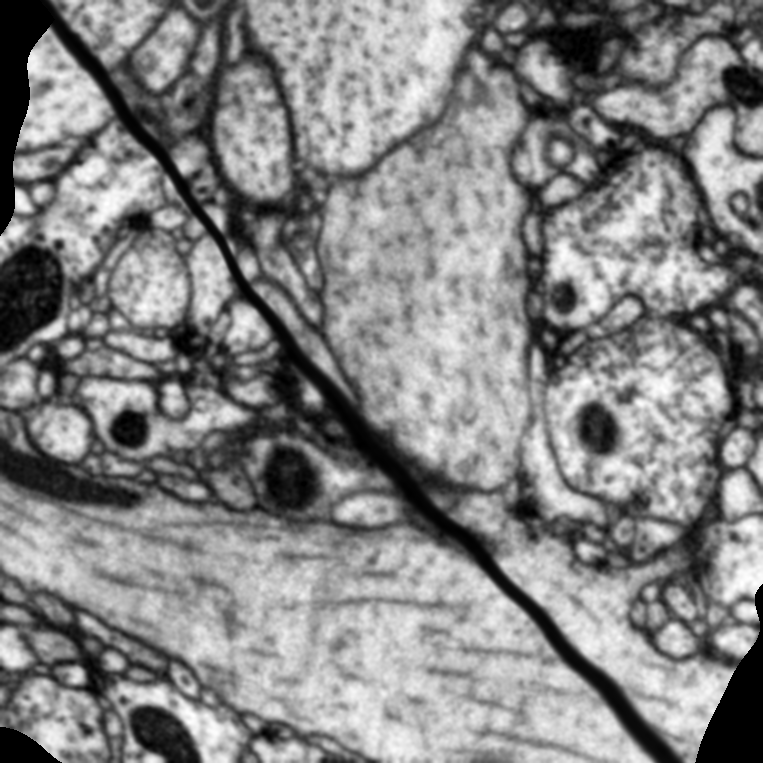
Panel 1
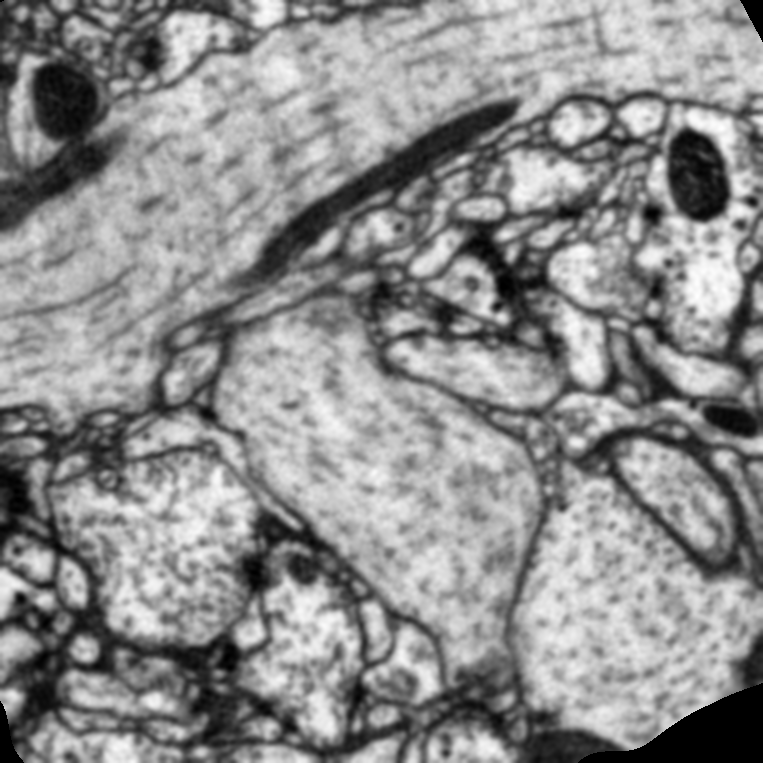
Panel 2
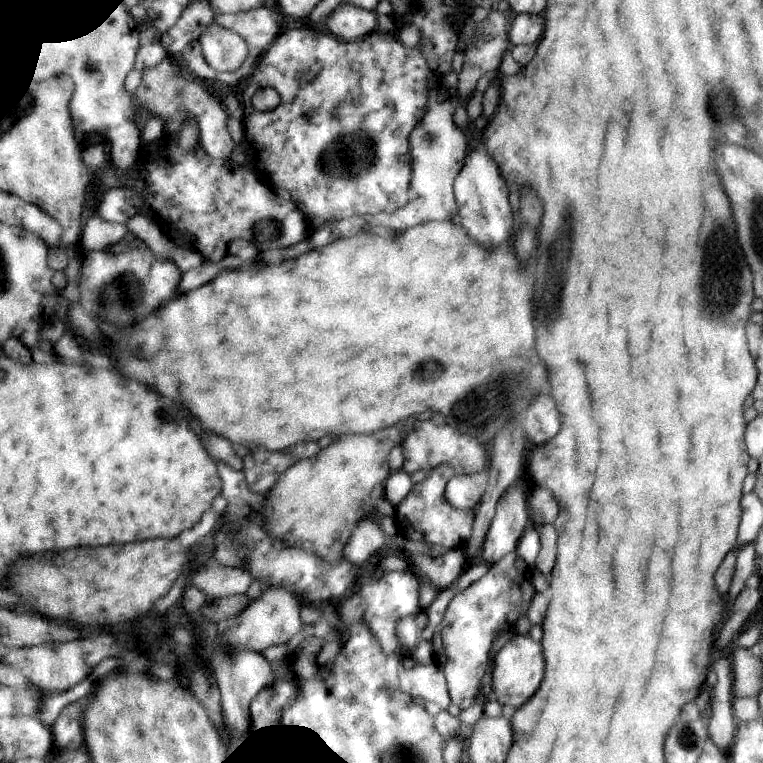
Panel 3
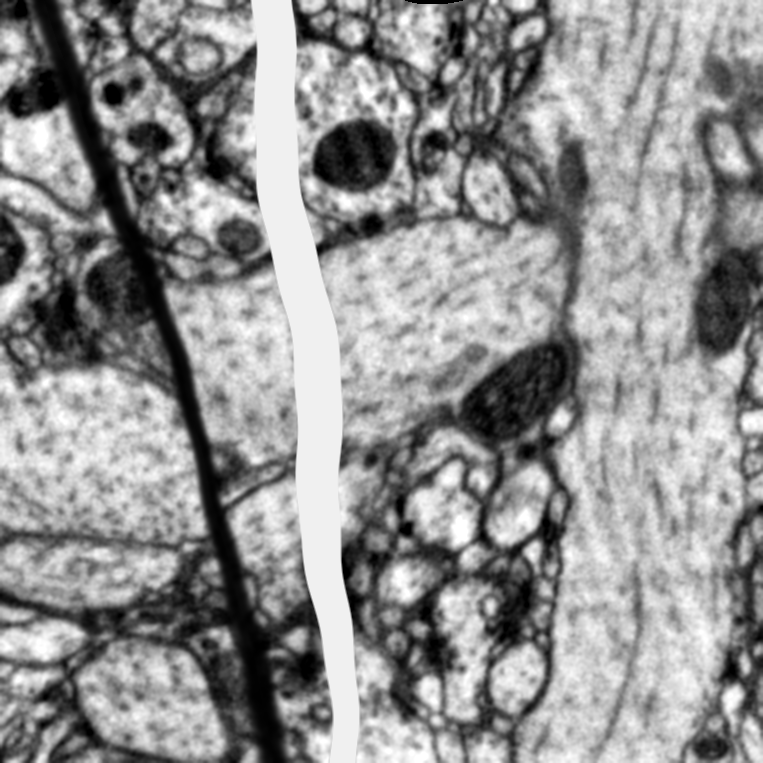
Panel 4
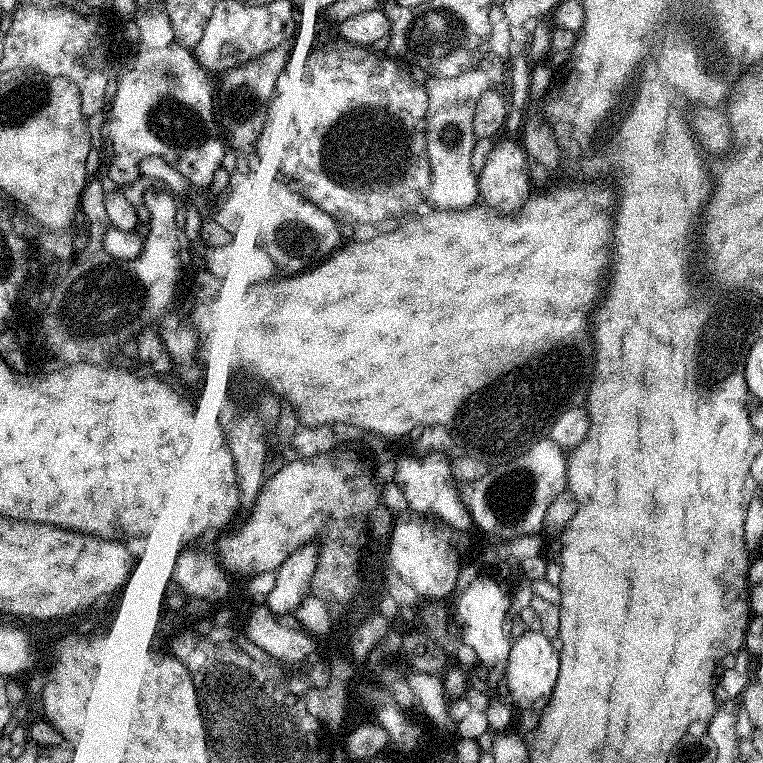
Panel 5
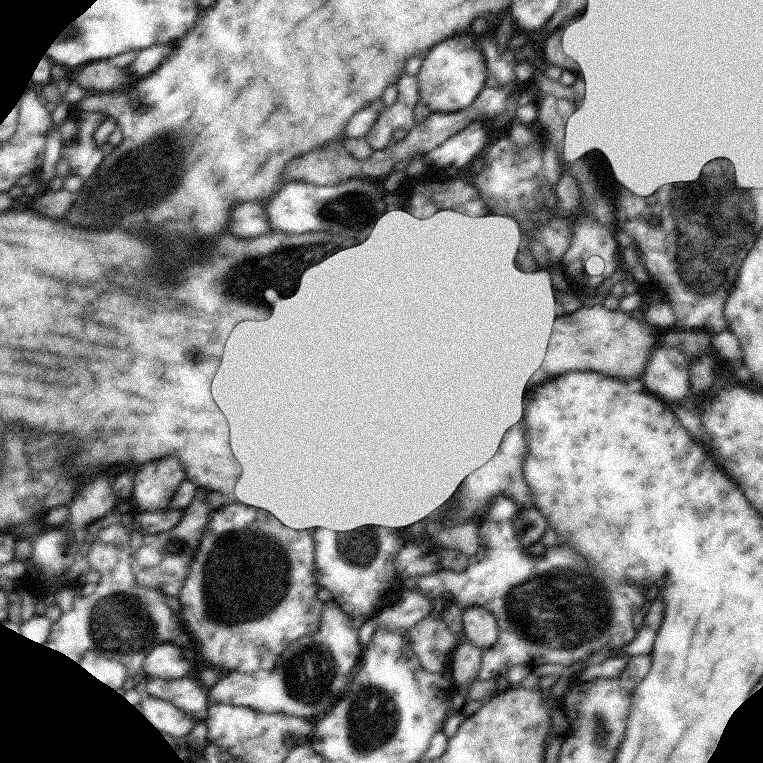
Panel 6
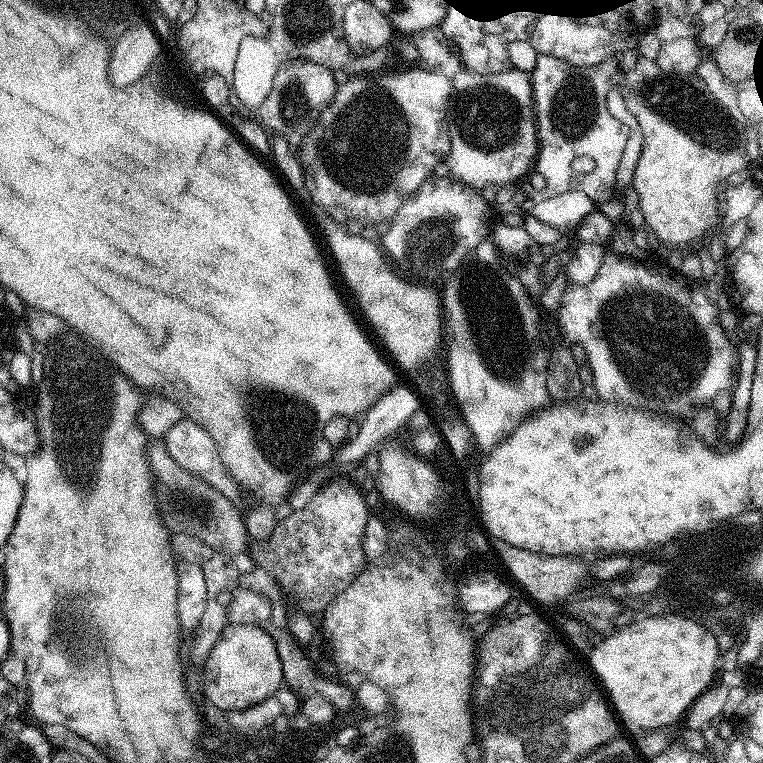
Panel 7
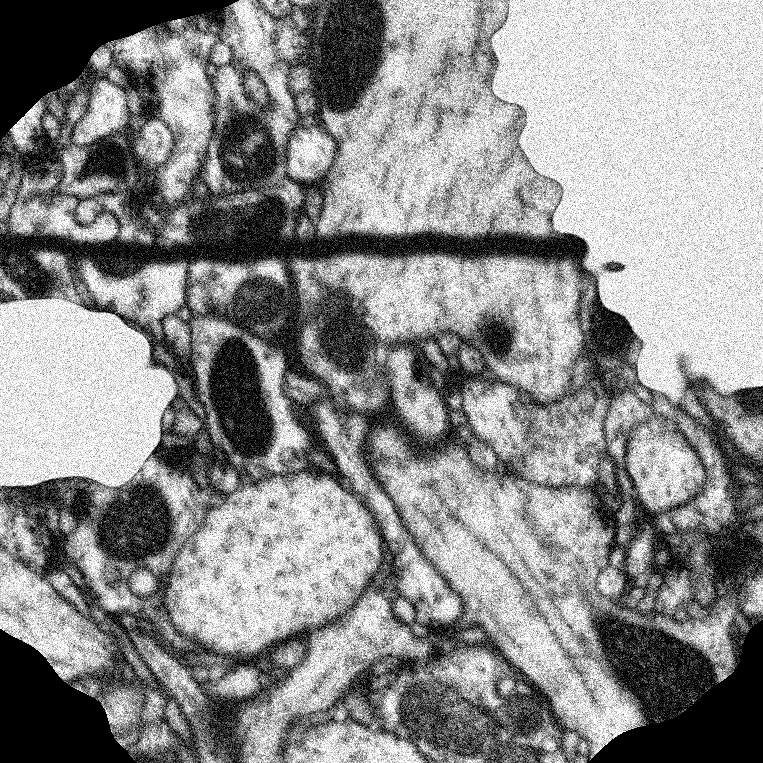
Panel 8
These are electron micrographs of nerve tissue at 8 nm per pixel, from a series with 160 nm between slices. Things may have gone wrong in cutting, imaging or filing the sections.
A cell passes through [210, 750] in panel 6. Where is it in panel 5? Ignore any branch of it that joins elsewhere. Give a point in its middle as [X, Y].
[191, 2]

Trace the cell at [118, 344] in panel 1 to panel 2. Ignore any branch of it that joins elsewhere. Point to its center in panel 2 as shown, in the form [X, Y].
[547, 237]

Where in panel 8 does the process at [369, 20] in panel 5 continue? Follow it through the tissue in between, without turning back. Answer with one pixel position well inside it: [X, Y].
[152, 147]

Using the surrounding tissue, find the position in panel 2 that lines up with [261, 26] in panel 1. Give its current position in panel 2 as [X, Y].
[727, 553]

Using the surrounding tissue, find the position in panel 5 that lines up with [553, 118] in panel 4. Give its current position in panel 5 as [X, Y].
[573, 116]

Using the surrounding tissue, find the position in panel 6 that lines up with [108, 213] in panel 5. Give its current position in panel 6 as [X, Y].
[481, 675]

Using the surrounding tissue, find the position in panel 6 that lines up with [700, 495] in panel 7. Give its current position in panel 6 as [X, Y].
[687, 523]

